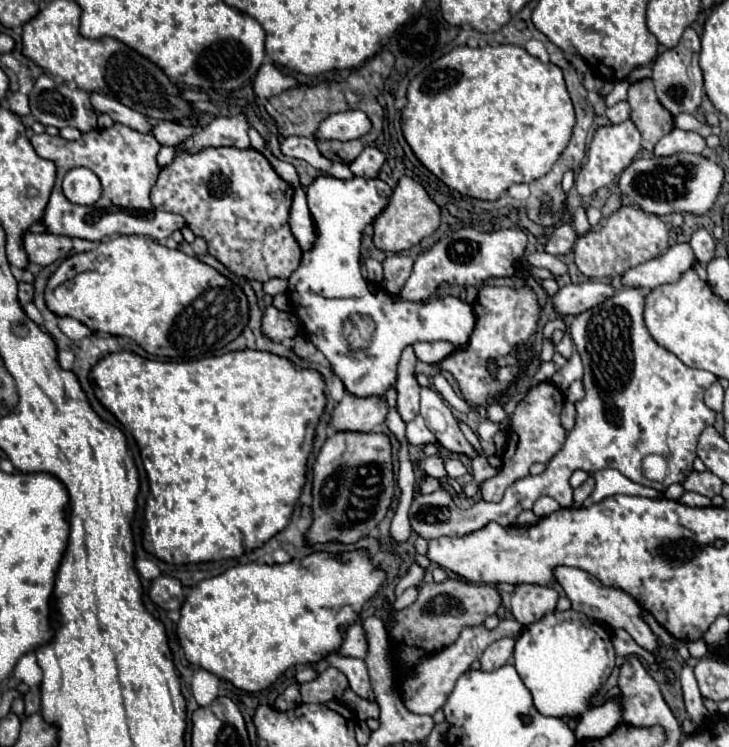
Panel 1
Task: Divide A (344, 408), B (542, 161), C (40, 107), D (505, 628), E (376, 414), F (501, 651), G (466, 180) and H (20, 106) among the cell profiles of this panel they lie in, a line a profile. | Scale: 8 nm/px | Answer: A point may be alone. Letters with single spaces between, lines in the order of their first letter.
A E
B G
C
D
F
H

